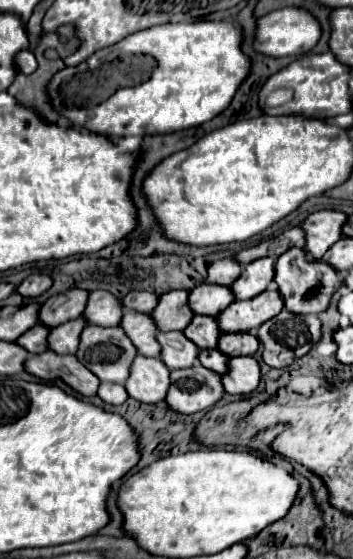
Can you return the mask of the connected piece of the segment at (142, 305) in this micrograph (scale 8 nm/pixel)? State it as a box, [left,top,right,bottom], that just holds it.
[122,291,158,313]

